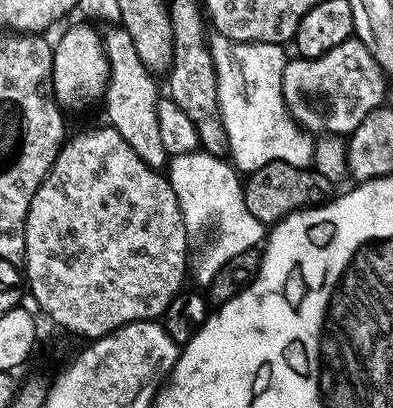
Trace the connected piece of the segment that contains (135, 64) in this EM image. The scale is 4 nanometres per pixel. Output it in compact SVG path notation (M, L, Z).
M116 28L106 38L108 88L104 91L103 101L116 106L108 114L111 129L116 130L138 152L138 156L152 170L160 172L169 165L170 156L162 144L162 132L158 132L158 116L156 115L156 82L153 75L144 66L134 48L134 40L122 28Z

